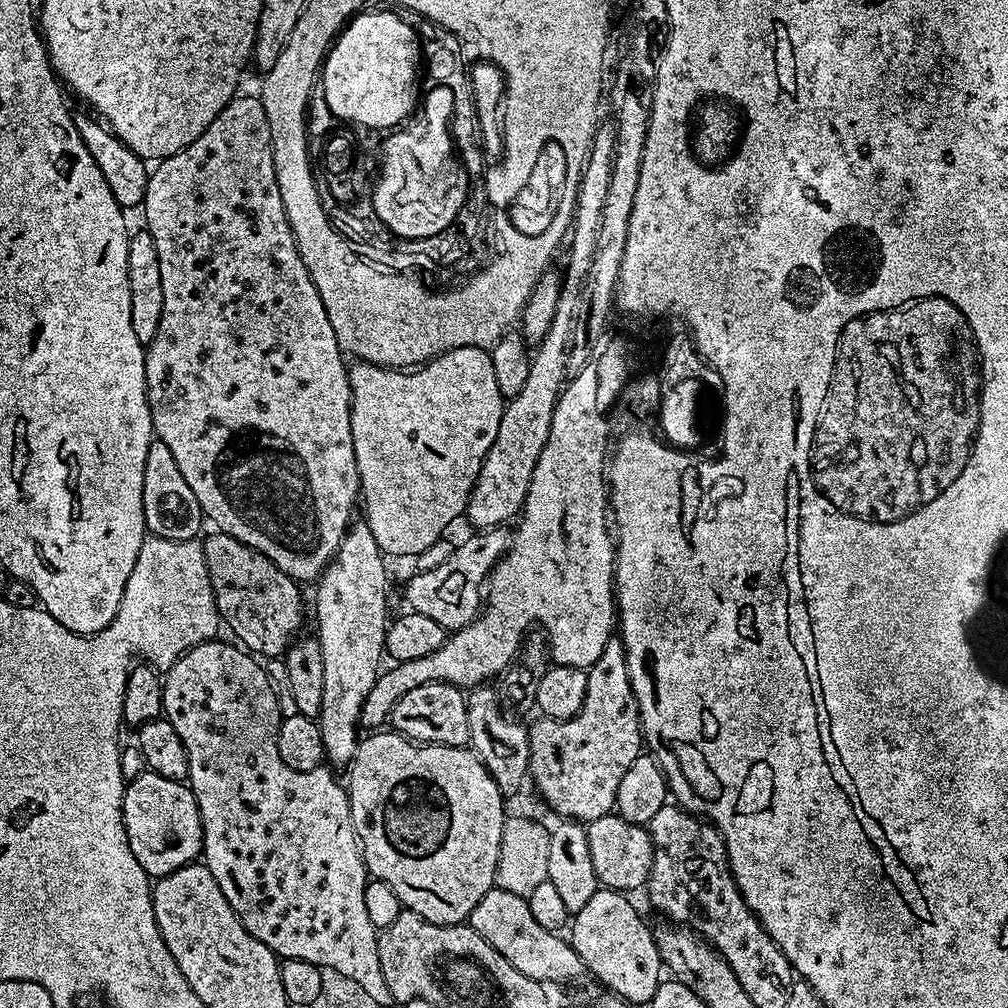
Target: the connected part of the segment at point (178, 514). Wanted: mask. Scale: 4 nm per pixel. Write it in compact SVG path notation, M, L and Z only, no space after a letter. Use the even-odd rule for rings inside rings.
M153 439L146 450L146 470L142 474L142 510L145 529L151 535L167 540L197 539L201 535L200 527L206 524L198 498L194 498L194 490L190 490L186 478L182 478L182 470L178 470L174 454L170 454L166 444L157 439Z

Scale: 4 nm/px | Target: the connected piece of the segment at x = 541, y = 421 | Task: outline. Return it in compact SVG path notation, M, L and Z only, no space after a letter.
M537 347L528 365L528 377L526 386L518 395L511 397L504 405L502 422L498 422L498 434L494 437L494 444L486 454L484 461L480 463L475 473L472 490L468 494L468 507L466 509L466 520L473 524L473 529L487 530L503 525L503 520L508 520L517 515L523 509L524 498L528 493L530 474L534 474L534 466L538 462L538 454L542 452L542 446L550 432L550 418L554 418L554 406L556 397L562 388L559 378L559 363L557 359L546 350Z

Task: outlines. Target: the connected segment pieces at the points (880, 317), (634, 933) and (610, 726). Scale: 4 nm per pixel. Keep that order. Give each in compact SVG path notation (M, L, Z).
M937 296L929 300L918 300L904 305L902 308L891 308L888 312L871 312L868 316L859 316L844 327L840 341L836 347L836 361L830 378L830 386L826 390L824 405L816 423L816 433L812 439L812 479L824 497L838 510L863 520L877 520L879 524L888 524L892 520L900 520L908 513L916 511L924 504L929 504L962 470L972 451L972 442L976 438L976 430L980 426L980 385L982 373L978 363L978 353L964 315L950 302Z
M601 887L574 913L570 920L572 949L580 955L587 975L604 983L607 991L628 1001L629 1005L647 1005L654 990L662 982L662 961L656 948L653 929L644 925L634 905L623 892Z
M613 638L606 642L606 650L602 650L602 658L594 662L591 668L587 669L588 685L585 690L584 708L573 720L550 720L547 718L536 718L528 728L528 776L536 783L536 788L540 791L540 796L560 815L560 818L567 818L572 822L587 822L597 820L609 815L616 805L616 794L618 792L618 782L622 782L622 774L630 770L630 766L642 754L642 725L640 723L640 709L636 706L636 695L632 693L632 683L628 673L628 663L624 653L624 643L618 638Z

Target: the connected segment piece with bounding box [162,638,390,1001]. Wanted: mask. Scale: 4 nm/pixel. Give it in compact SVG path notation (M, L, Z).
M220 638L205 640L203 644L194 646L185 656L181 656L173 668L167 669L162 680L163 715L170 722L170 726L174 726L178 738L182 738L188 751L188 780L196 796L200 821L204 827L203 863L208 865L210 874L214 874L222 894L226 894L226 902L236 911L236 917L244 923L244 929L254 938L258 938L271 952L275 952L277 957L284 960L305 960L319 967L330 966L338 970L338 974L346 974L346 978L357 982L357 985L363 985L363 990L371 993L375 1001L388 1001L390 990L382 974L376 945L378 930L370 922L370 918L366 918L366 869L364 858L360 855L360 841L356 839L356 831L352 825L347 787L332 777L331 767L321 766L309 772L299 772L290 770L290 766L282 762L282 754L278 754L278 730L282 719L280 704L276 701L278 692L268 680L261 661L251 660L256 658L241 650L235 643L232 644L223 644Z

